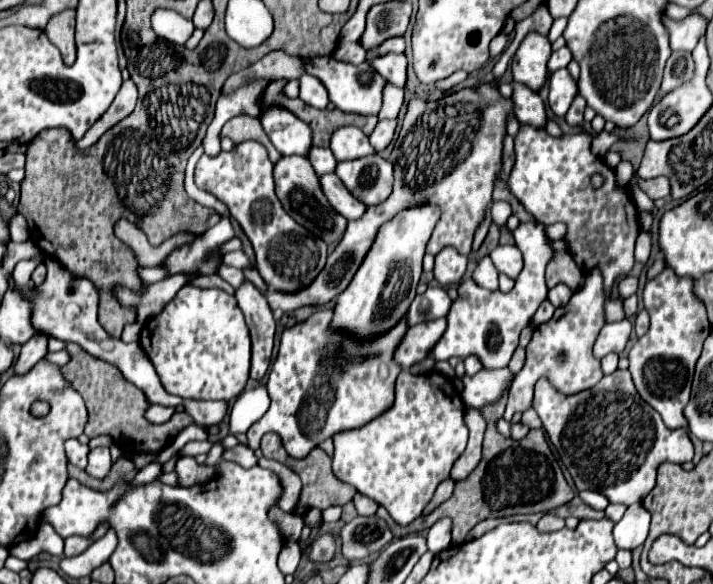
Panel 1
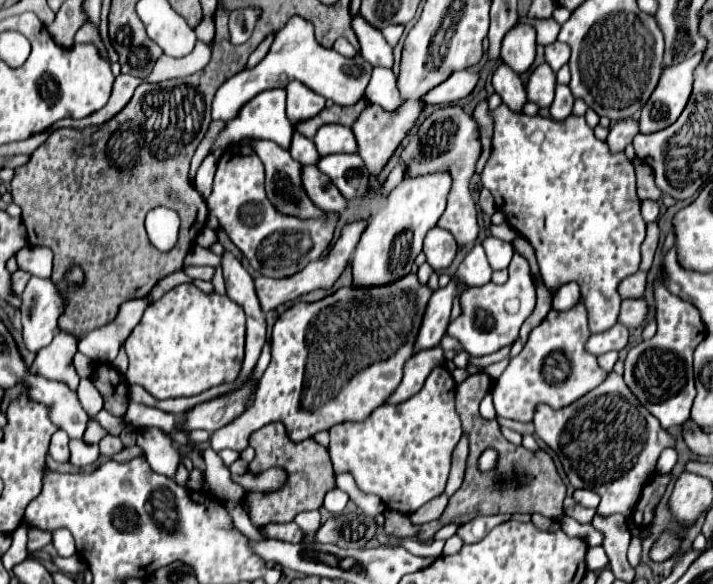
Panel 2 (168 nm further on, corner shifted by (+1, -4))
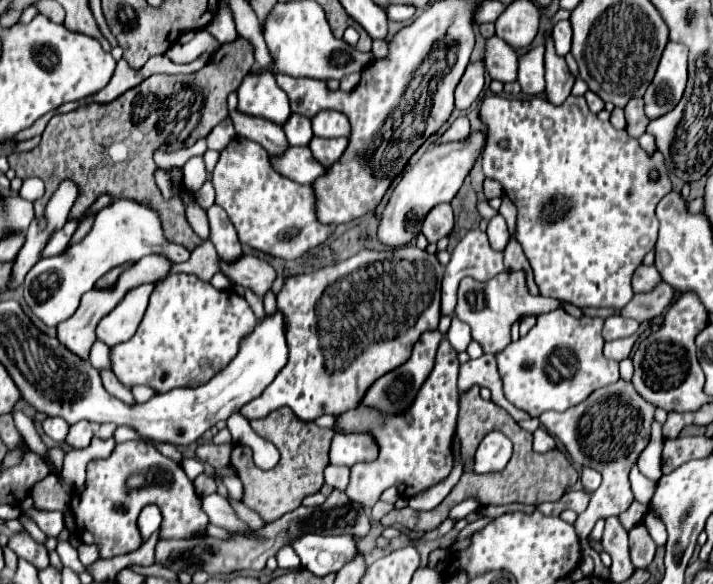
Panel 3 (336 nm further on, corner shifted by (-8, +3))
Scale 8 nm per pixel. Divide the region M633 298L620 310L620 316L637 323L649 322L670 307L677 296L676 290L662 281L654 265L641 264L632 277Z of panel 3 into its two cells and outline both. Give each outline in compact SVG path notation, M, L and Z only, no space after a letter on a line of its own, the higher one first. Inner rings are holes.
M642 263L633 274L632 289L634 293L649 292L661 281L661 274L657 271L656 266Z
M661 281L649 292L634 293L631 301L620 310L620 316L637 323L651 323L670 307L676 296L676 290Z

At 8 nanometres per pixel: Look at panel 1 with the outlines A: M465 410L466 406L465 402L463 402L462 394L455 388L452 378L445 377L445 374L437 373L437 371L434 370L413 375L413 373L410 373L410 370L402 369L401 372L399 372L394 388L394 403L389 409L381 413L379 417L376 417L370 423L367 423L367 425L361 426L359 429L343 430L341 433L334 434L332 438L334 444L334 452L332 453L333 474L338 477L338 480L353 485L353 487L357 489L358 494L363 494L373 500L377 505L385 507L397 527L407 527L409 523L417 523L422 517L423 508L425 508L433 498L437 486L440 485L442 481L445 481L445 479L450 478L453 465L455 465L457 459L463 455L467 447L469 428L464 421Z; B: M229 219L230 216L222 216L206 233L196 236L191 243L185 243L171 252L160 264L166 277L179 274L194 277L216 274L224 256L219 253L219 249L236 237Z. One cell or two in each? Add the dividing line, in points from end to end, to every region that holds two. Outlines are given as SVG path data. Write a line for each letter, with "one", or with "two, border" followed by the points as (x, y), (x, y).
A: one
B: one

